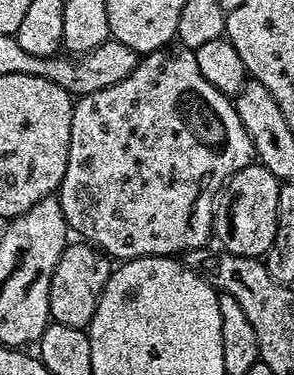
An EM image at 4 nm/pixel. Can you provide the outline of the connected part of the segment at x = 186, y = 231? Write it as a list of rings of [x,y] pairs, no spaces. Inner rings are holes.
[[[168,45],[158,51],[146,52],[139,63],[125,77],[125,81],[117,81],[117,85],[109,85],[109,89],[97,89],[88,95],[80,95],[73,103],[73,125],[69,133],[69,161],[65,165],[65,177],[61,181],[57,198],[61,205],[61,213],[65,213],[65,221],[72,232],[75,231],[80,240],[99,248],[104,255],[115,261],[140,259],[150,255],[166,255],[179,257],[188,251],[206,248],[207,238],[212,238],[211,222],[215,208],[215,196],[223,190],[223,184],[233,173],[250,167],[255,159],[255,150],[251,144],[249,133],[245,133],[245,125],[241,125],[241,117],[237,117],[234,102],[222,95],[205,77],[201,77],[201,69],[197,69],[197,57],[194,50],[182,45]]]

